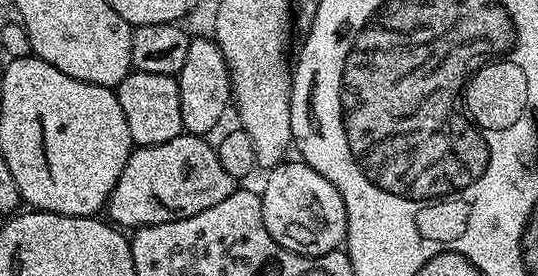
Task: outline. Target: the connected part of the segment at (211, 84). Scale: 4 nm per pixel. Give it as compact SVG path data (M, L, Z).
M211 37L192 38L190 48L186 51L186 64L182 64L178 75L180 84L180 103L182 104L182 124L189 134L199 134L201 136L211 135L211 130L224 118L224 113L229 113L232 96L232 77L228 74L228 65L222 56L220 46Z

